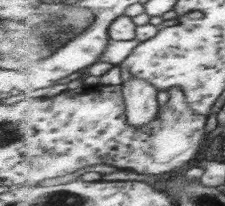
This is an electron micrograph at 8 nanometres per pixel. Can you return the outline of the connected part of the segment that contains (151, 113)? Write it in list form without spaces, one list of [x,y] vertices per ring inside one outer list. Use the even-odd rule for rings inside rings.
[[[131,77],[124,82],[124,97],[127,107],[127,122],[135,128],[145,128],[159,118],[161,112],[157,100],[157,88],[143,80]]]

